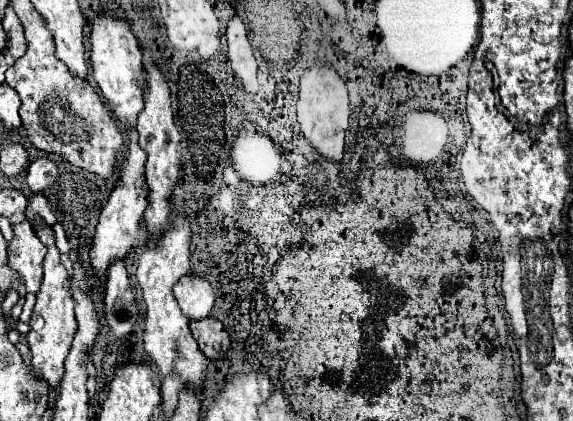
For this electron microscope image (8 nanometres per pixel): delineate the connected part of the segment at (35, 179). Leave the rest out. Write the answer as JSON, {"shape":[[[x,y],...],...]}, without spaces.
{"shape":[[[36,158],[26,174],[26,182],[28,188],[34,192],[42,192],[44,188],[48,188],[50,184],[54,184],[58,180],[60,172],[58,172],[58,164],[50,158]]]}

